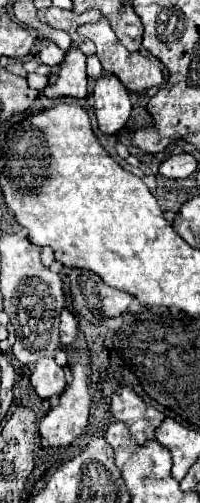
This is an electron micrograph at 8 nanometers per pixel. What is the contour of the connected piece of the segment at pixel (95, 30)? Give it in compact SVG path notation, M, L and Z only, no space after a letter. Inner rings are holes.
M101 17L97 23L91 23L91 25L81 25L77 29L79 35L91 39L95 45L97 45L97 57L103 65L103 71L105 73L113 73L121 79L121 83L129 89L129 91L145 91L145 89L151 89L151 87L159 87L163 83L163 71L161 67L151 61L149 57L141 55L141 53L129 53L121 43L119 39L115 37L109 21L105 17Z

